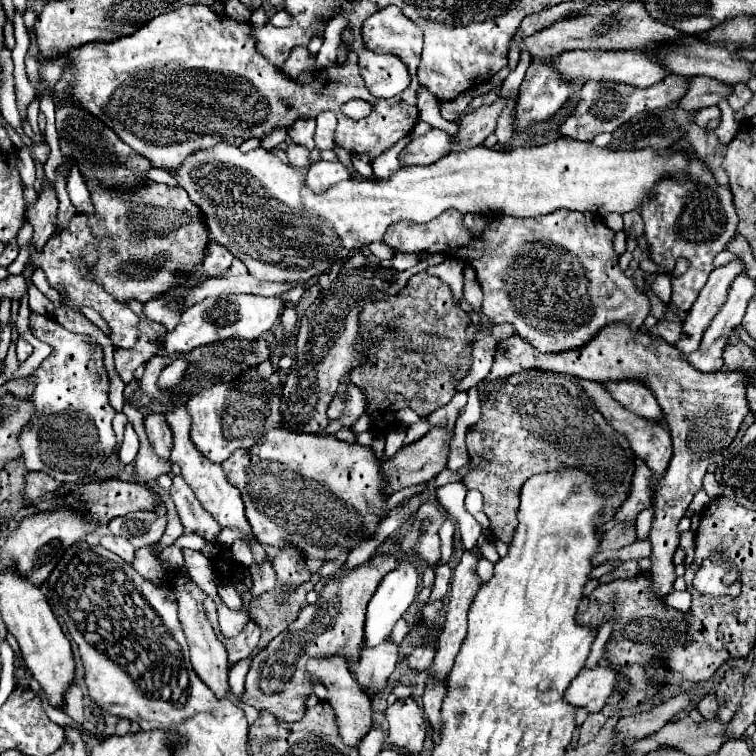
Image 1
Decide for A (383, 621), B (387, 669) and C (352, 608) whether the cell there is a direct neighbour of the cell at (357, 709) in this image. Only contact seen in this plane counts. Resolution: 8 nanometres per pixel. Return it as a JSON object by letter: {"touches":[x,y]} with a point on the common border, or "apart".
{"A":"apart","B":{"touches":[358,684]},"C":{"touches":[319,659]}}

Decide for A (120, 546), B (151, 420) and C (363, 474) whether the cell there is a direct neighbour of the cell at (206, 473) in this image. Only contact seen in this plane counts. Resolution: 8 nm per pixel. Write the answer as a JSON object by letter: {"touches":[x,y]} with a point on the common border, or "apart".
{"A":"apart","B":{"touches":[170,434]},"C":{"touches":[244,506]}}

